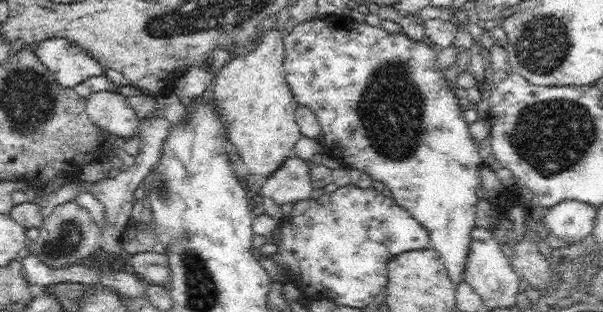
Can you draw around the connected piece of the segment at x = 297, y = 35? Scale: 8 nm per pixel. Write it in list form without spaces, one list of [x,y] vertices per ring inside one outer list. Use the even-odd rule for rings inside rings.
[[[318,17],[299,22],[293,27],[291,32],[287,32],[284,37],[285,44],[285,61],[284,74],[287,78],[289,89],[293,92],[293,97],[299,105],[307,105],[316,116],[321,129],[321,143],[324,147],[323,154],[331,158],[339,160],[344,165],[351,166],[369,175],[380,188],[387,188],[391,191],[392,198],[397,205],[400,205],[405,211],[410,213],[413,219],[426,229],[430,238],[430,247],[441,256],[451,281],[457,285],[462,279],[462,271],[471,249],[472,229],[476,226],[476,213],[479,197],[477,189],[482,187],[481,171],[485,160],[479,154],[477,141],[473,139],[469,133],[469,125],[459,106],[459,98],[455,95],[455,91],[451,89],[449,81],[445,79],[445,75],[439,71],[439,61],[437,61],[437,51],[433,49],[431,41],[415,41],[405,33],[389,33],[383,27],[371,27],[365,23],[355,23],[355,20],[348,21],[331,21],[329,17],[325,19]]]

